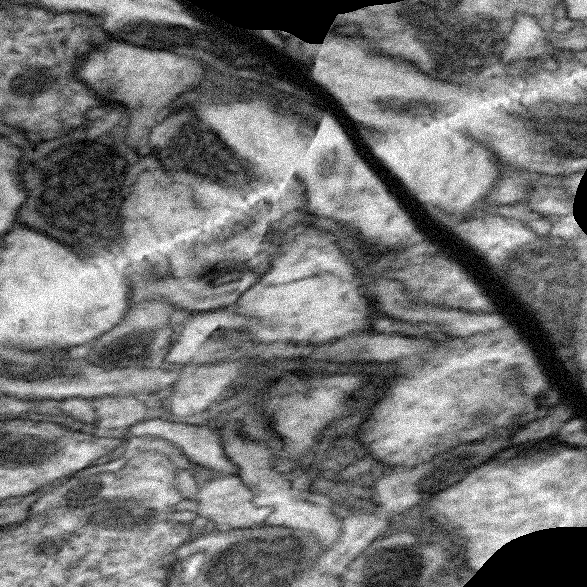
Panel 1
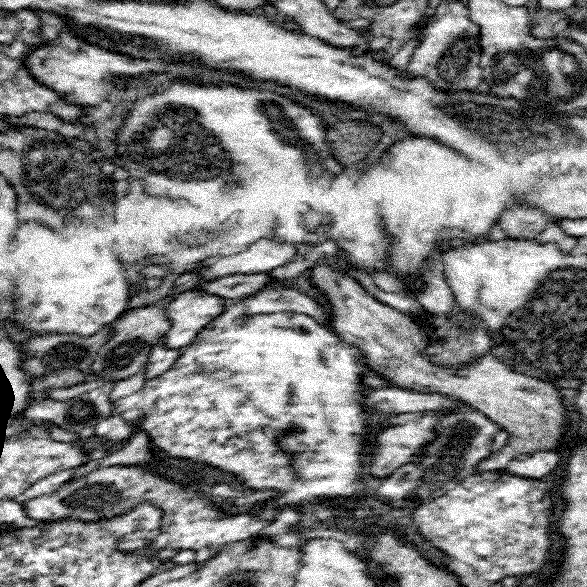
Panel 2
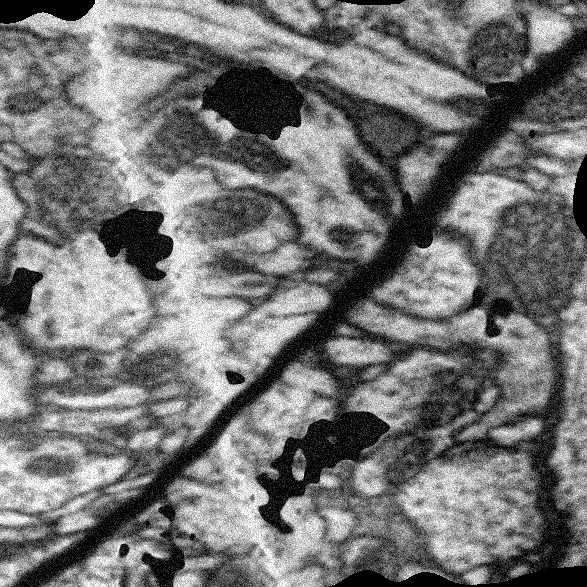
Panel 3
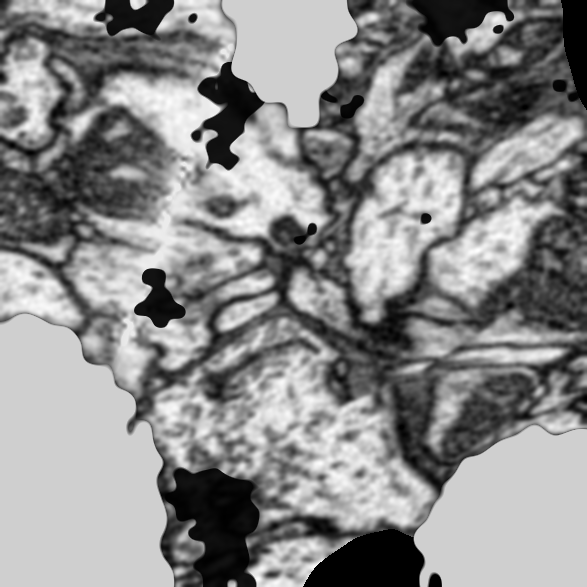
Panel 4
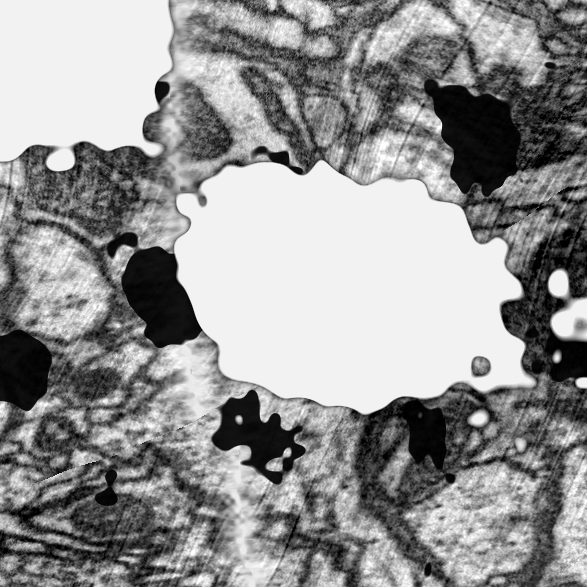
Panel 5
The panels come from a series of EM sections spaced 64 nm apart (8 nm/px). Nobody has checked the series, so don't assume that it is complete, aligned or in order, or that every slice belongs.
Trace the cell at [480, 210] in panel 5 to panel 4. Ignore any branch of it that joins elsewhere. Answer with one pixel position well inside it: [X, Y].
[491, 198]

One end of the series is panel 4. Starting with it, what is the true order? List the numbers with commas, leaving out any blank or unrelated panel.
4, 5, 2, 3, 1

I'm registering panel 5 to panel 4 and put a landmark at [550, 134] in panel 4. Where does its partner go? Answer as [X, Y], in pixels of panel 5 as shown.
[563, 179]

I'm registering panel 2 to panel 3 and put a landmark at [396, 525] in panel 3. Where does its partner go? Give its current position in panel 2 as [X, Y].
[416, 542]

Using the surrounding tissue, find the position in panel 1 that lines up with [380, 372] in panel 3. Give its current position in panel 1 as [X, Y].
[429, 370]

